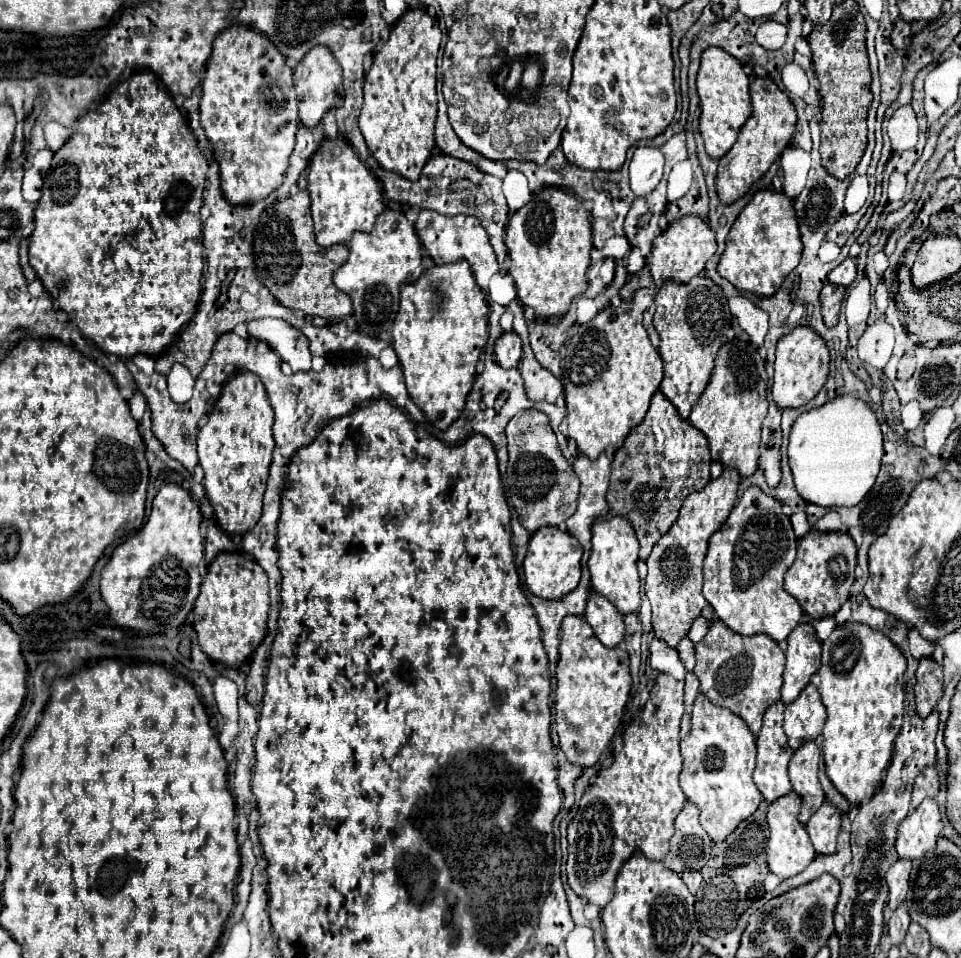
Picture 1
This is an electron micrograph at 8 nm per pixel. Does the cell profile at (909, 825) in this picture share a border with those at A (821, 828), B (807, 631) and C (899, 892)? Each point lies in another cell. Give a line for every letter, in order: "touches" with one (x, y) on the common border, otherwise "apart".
A: apart
B: apart
C: touches (904, 859)

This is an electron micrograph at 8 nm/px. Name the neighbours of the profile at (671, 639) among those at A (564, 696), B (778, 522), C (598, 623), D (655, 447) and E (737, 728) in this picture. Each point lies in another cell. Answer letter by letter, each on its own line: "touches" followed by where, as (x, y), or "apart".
A: apart
B: touches (706, 552)
C: apart
D: touches (677, 517)
E: apart

